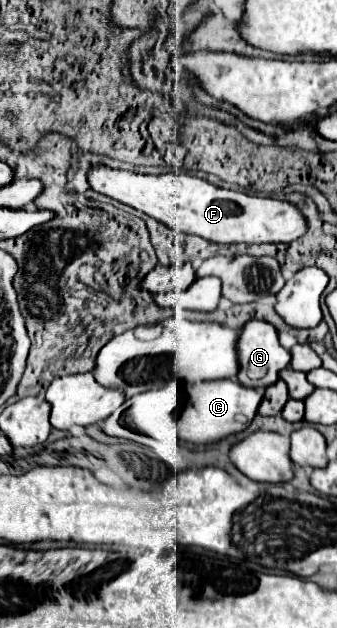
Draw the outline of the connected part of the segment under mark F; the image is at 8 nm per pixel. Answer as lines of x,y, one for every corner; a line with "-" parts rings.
93,167
89,183
97,193
129,205
175,231
197,235
211,243
291,243
307,231
305,217
287,201
221,189
187,173
135,175
131,171

